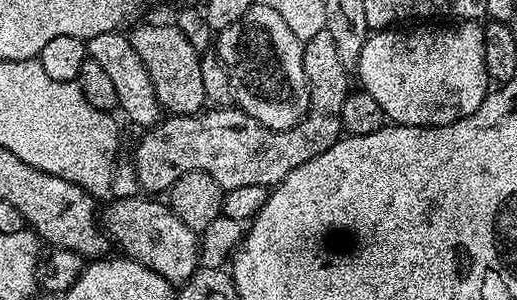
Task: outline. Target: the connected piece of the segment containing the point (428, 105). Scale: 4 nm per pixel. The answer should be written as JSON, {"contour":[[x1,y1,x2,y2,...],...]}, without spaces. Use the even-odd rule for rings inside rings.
{"contour":[[457,22,453,28,417,28,414,32,401,30,377,30,366,36,363,54,355,76,361,79,360,87,379,106,383,106,386,117,395,124,410,124,420,128,434,128,450,124,467,114,475,114,491,91,487,66,483,66,483,27,477,22]]}

